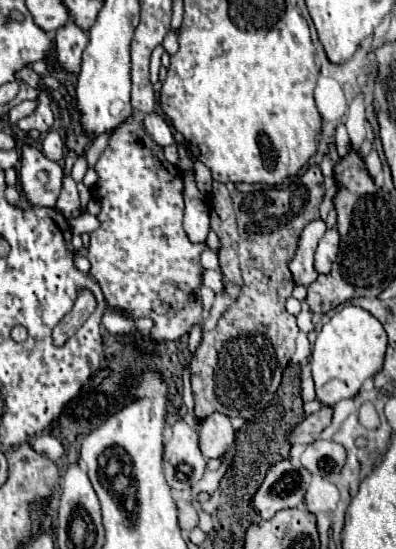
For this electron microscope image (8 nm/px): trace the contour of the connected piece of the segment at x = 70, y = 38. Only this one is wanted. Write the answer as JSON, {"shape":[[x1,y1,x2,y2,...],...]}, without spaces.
{"shape":[[68,21,64,27,58,29,54,43,56,43,56,55,60,65,70,73,78,73,80,59,88,43,86,31,80,29,74,21]]}

